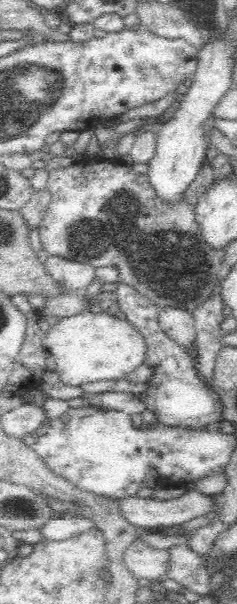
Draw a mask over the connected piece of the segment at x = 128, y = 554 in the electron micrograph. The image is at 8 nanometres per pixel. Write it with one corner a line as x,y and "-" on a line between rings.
136,538
123,552
122,560
136,578
152,582
164,577
168,556
168,550
154,549

